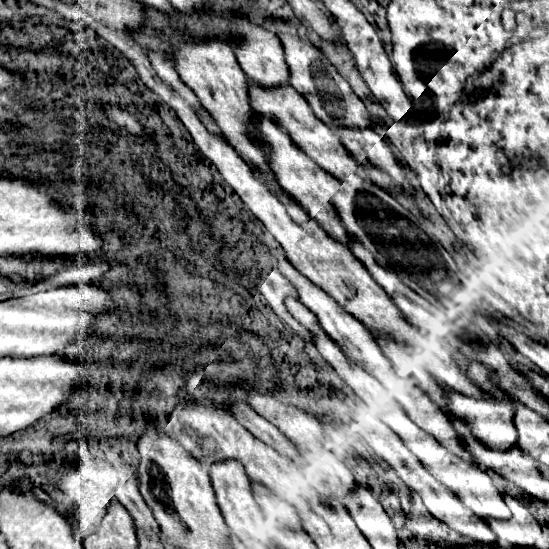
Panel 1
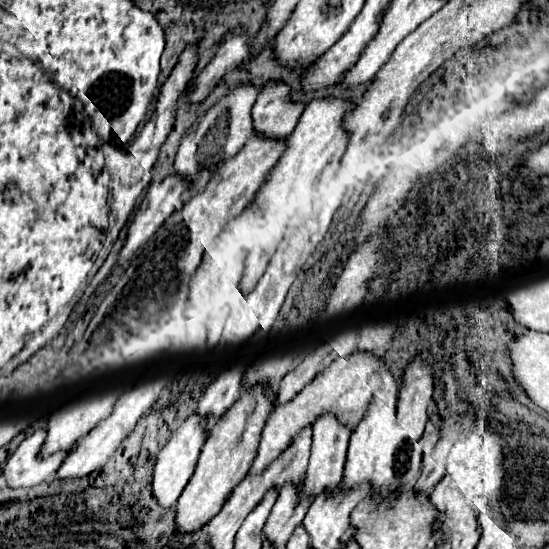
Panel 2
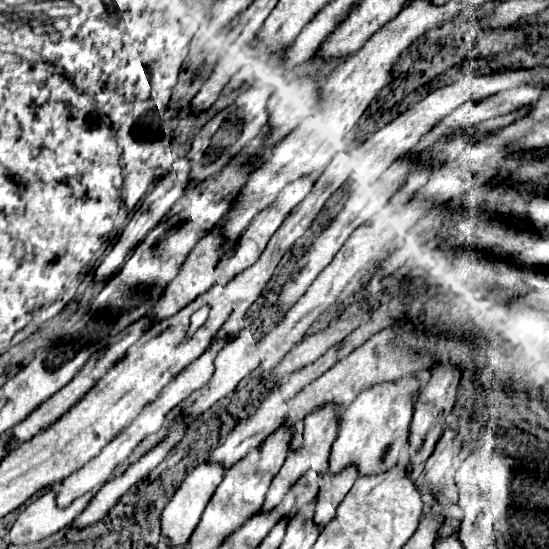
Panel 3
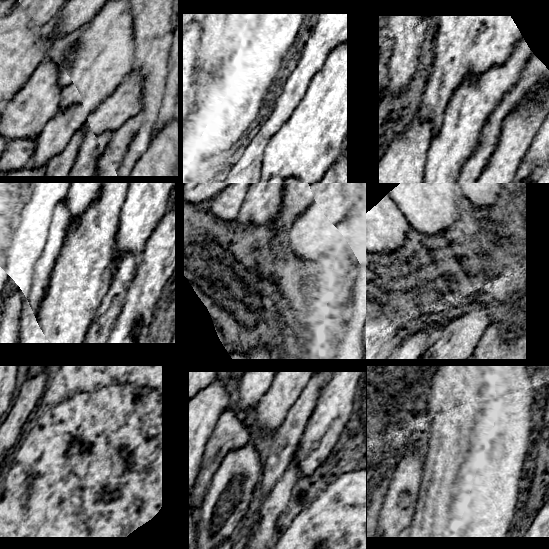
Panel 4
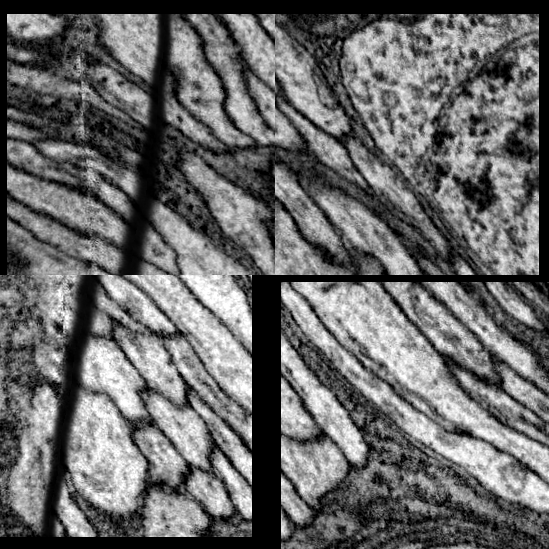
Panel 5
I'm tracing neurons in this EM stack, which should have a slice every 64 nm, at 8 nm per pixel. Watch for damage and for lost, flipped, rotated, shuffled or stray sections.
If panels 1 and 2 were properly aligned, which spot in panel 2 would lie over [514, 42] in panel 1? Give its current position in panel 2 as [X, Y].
[29, 60]

